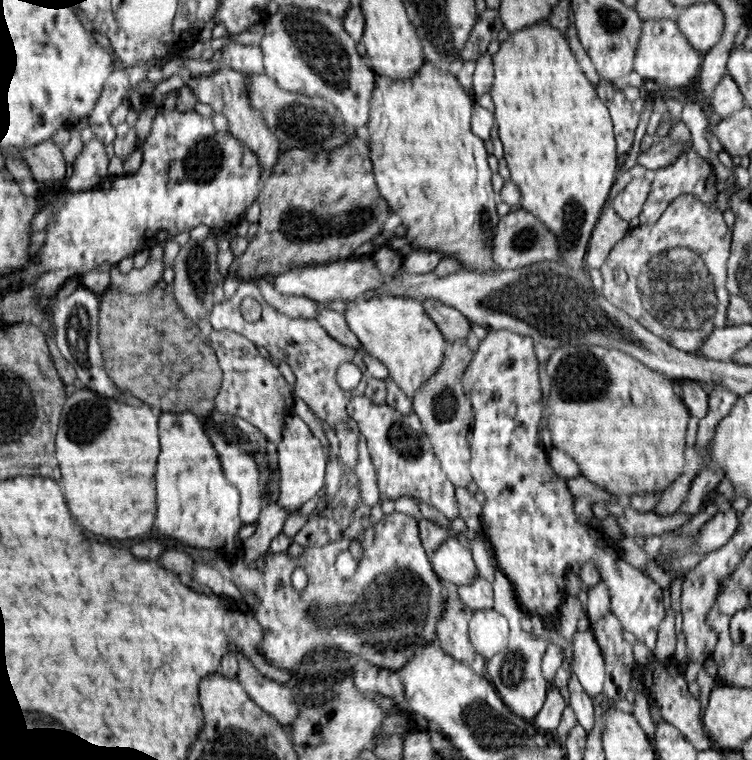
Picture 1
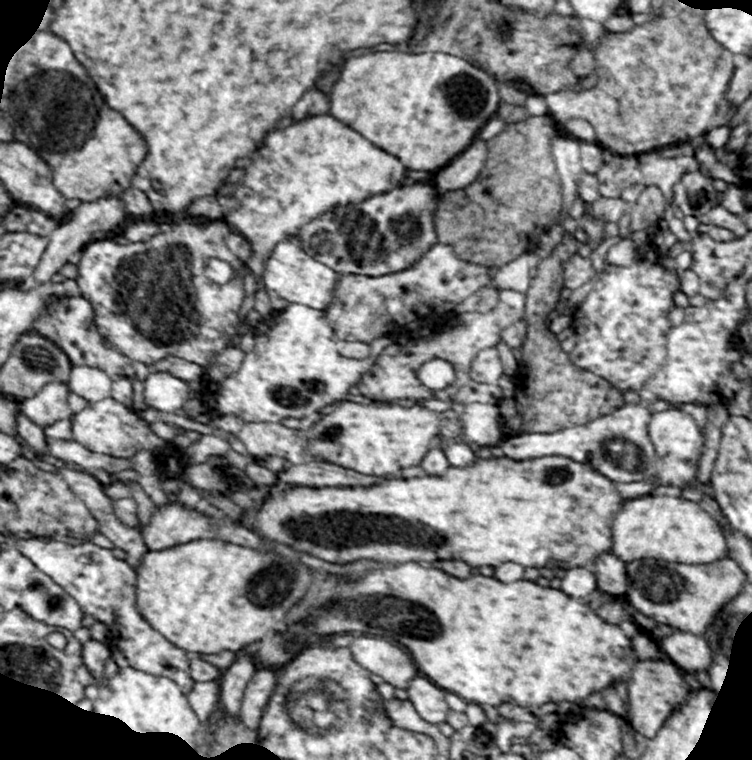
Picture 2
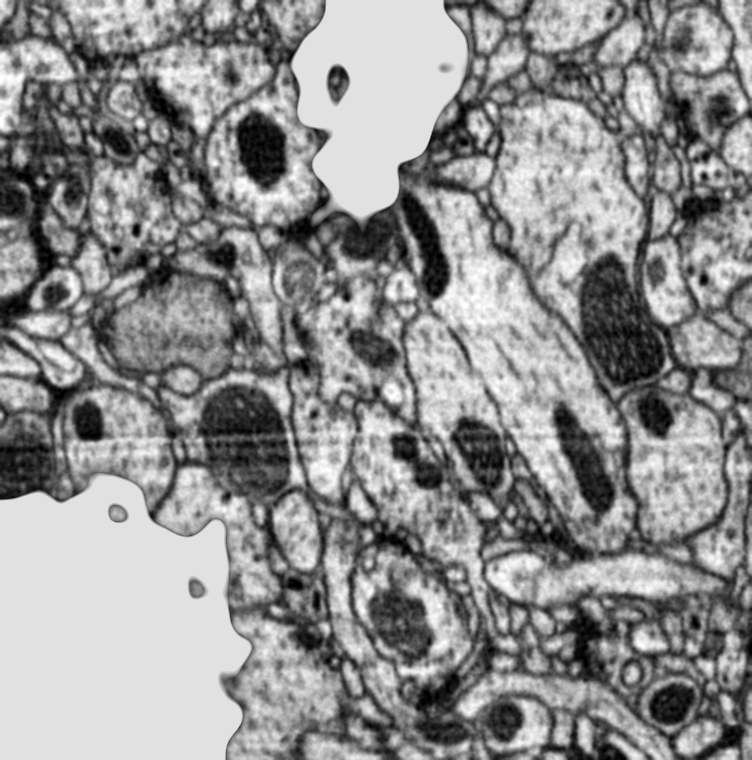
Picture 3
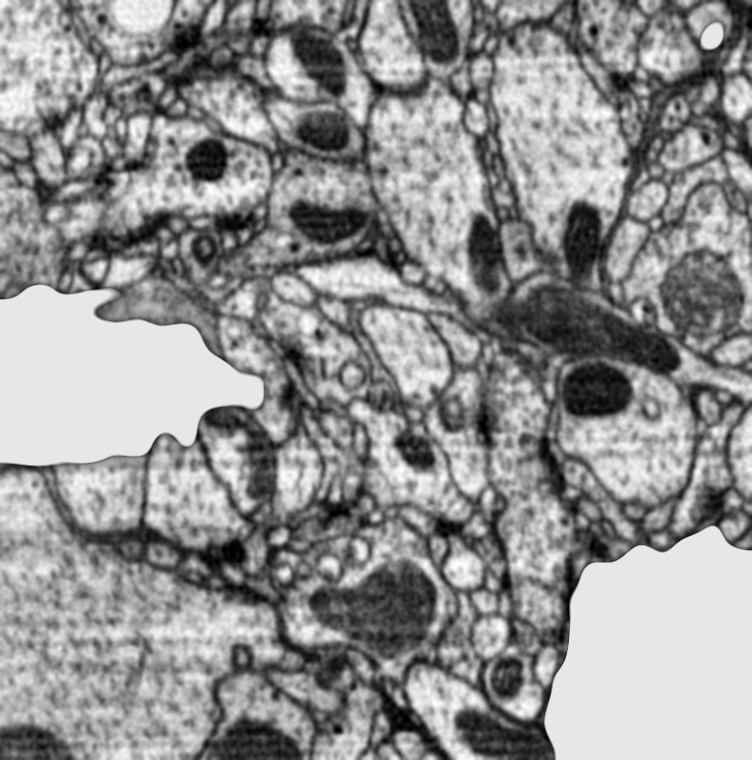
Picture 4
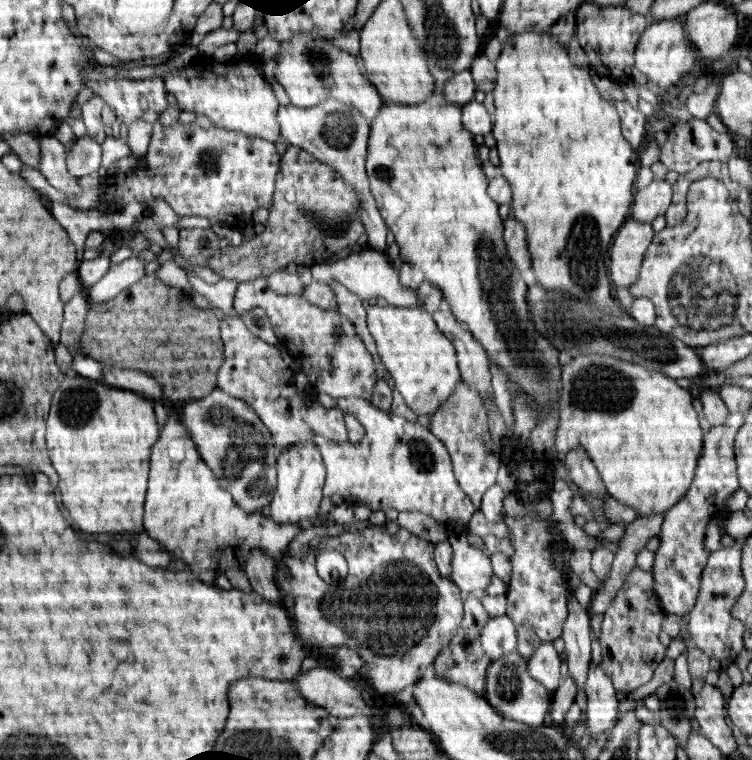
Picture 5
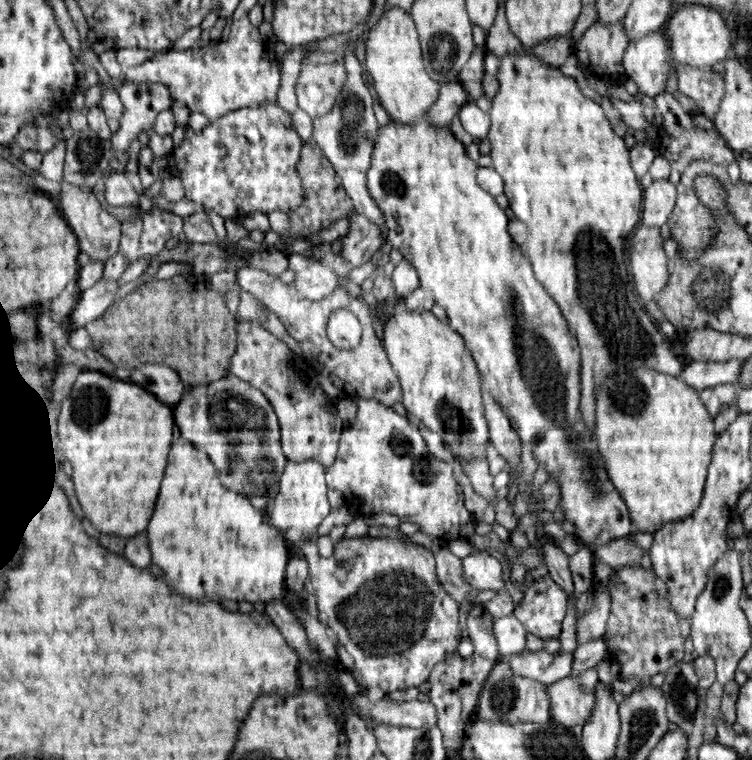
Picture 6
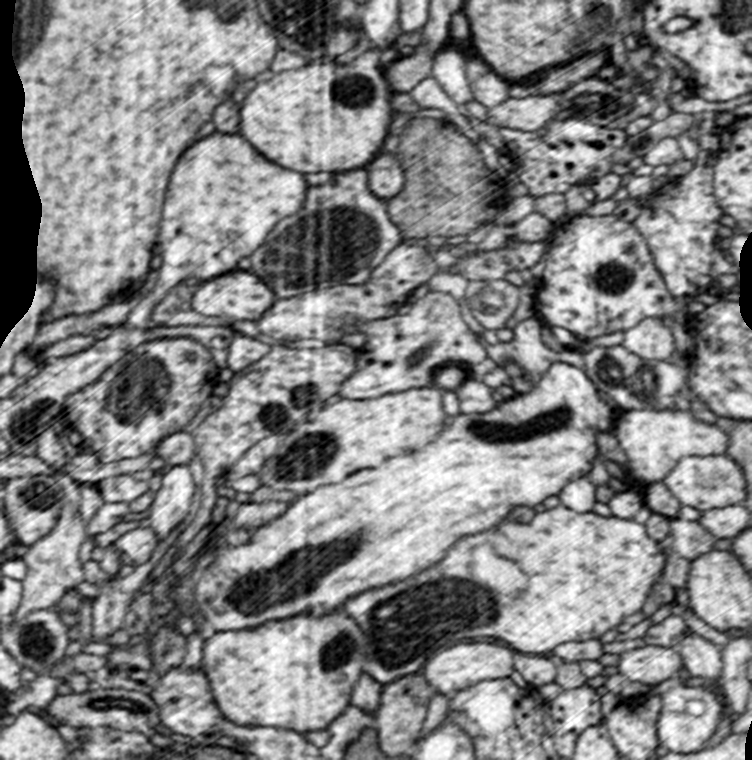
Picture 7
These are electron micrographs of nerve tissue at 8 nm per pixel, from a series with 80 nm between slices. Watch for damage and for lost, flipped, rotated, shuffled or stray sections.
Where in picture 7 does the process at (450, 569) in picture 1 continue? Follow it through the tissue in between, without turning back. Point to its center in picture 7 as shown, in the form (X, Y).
(170, 504)

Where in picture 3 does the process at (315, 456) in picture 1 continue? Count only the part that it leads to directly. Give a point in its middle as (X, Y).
(296, 529)

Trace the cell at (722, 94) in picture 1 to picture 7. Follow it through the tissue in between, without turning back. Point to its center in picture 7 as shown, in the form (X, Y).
(595, 759)

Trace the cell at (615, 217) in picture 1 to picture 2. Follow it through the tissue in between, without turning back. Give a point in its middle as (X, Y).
(388, 665)

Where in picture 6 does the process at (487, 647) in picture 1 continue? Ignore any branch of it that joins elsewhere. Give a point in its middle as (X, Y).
(510, 633)

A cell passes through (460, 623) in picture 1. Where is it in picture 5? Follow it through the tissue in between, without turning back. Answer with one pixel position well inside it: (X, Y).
(463, 661)

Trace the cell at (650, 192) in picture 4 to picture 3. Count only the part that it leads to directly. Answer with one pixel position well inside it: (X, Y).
(662, 211)

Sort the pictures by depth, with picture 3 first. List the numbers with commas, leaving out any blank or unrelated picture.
3, 7, 6, 2, 5, 4, 1

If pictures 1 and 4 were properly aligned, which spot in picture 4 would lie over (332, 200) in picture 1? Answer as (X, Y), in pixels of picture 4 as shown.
(336, 201)

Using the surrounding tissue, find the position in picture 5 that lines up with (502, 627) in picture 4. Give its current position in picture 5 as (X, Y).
(502, 627)

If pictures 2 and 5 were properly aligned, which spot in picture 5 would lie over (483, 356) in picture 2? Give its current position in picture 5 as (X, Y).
(306, 297)

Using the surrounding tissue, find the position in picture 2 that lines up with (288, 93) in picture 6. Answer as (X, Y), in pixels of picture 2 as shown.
(673, 405)

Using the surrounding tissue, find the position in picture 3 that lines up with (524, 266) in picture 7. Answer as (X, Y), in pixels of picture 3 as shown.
(258, 243)

